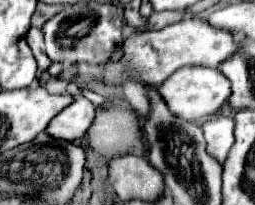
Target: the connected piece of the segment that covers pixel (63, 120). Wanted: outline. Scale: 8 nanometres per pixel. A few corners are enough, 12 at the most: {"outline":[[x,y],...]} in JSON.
{"outline":[[75,96],[47,126],[57,140],[79,140],[95,118],[95,106]]}

